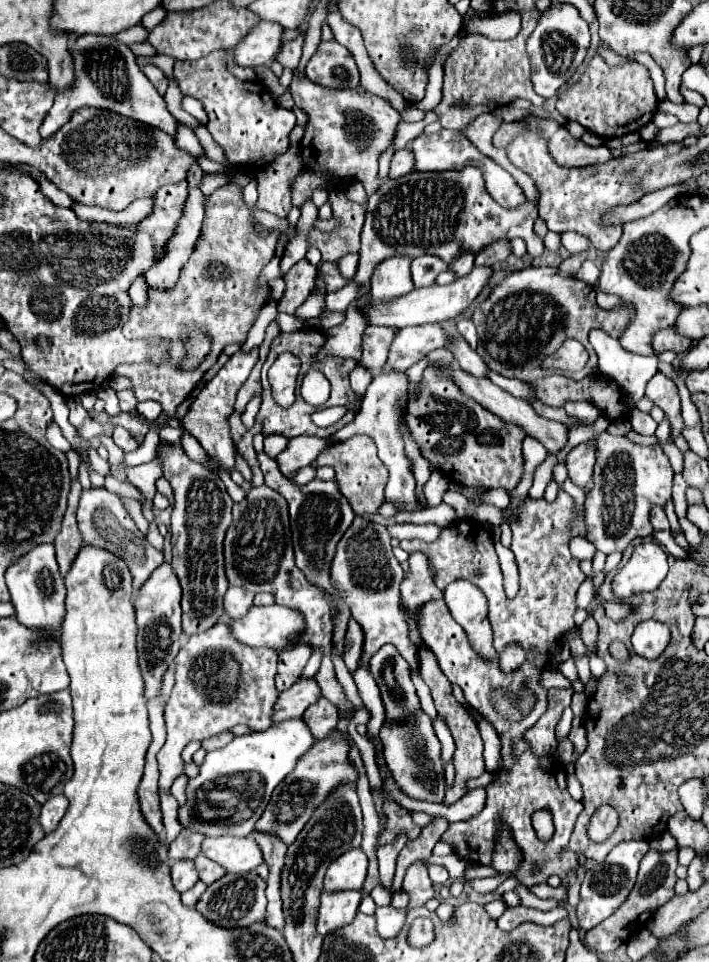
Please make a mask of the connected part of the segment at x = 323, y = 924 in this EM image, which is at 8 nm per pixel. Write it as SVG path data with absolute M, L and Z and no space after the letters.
M322 891L320 913L318 913L318 933L326 935L346 923L350 923L360 905L360 891Z

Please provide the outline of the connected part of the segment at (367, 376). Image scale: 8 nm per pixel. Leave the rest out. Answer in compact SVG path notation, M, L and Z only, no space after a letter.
M358 363L358 365L352 369L352 373L350 373L350 385L352 385L352 389L354 389L358 395L364 395L364 393L366 393L366 387L370 385L370 381L372 381L372 373Z

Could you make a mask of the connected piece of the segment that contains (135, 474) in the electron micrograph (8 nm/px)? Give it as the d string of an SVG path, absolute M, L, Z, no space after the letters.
M158 459L150 461L146 465L138 465L138 467L126 467L126 477L146 497L146 505L142 507L142 511L144 511L144 517L148 521L152 521L154 519L154 515L152 515L152 497L156 493L154 483L156 483L158 477L162 477L162 469L158 465Z

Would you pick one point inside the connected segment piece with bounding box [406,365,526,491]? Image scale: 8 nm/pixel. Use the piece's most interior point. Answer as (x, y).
(458, 436)

